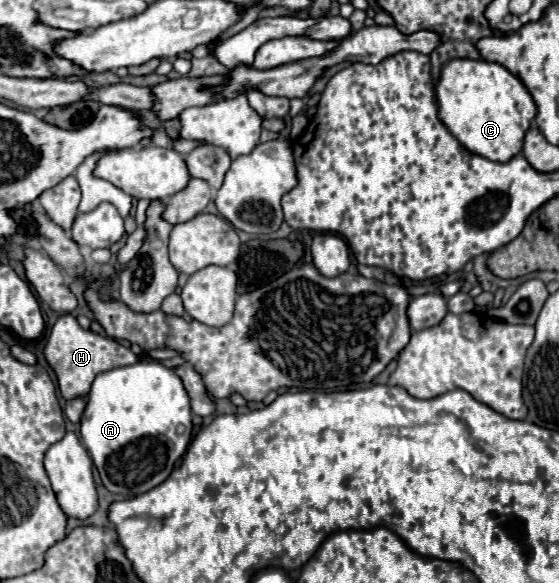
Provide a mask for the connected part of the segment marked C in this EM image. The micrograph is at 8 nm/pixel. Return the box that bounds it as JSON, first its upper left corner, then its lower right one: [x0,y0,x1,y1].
[435,60,537,162]

